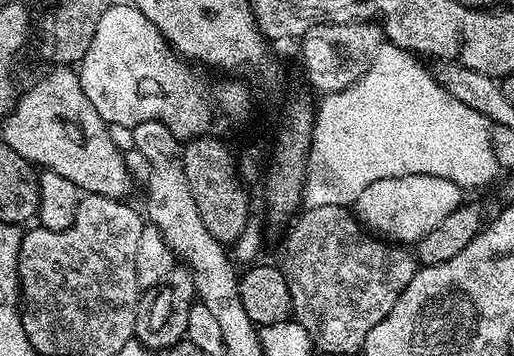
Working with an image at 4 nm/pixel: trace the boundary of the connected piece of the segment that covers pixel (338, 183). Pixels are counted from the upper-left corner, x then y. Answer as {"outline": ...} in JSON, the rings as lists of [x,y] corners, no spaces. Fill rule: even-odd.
{"outline":[[[383,41],[374,52],[374,60],[370,68],[354,84],[350,84],[344,90],[339,90],[333,94],[325,94],[319,99],[316,108],[316,123],[312,129],[312,148],[308,152],[308,172],[304,183],[302,202],[307,209],[326,208],[327,206],[351,207],[358,200],[359,193],[364,188],[369,187],[376,180],[386,180],[387,177],[404,177],[411,174],[421,174],[422,176],[438,176],[445,180],[453,181],[461,188],[468,186],[484,186],[495,174],[498,174],[498,167],[494,160],[494,148],[492,147],[492,126],[487,118],[479,114],[450,93],[441,84],[439,77],[432,74],[426,67],[422,66],[409,51],[398,48],[393,42]]]}

